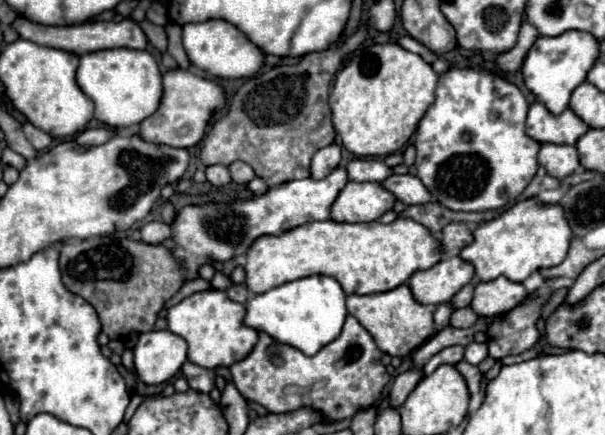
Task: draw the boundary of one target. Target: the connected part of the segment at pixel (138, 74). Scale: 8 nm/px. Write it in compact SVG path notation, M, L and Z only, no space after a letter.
M108 48L80 56L76 82L94 102L94 118L110 128L128 128L152 116L162 98L162 76L156 60L146 50Z

